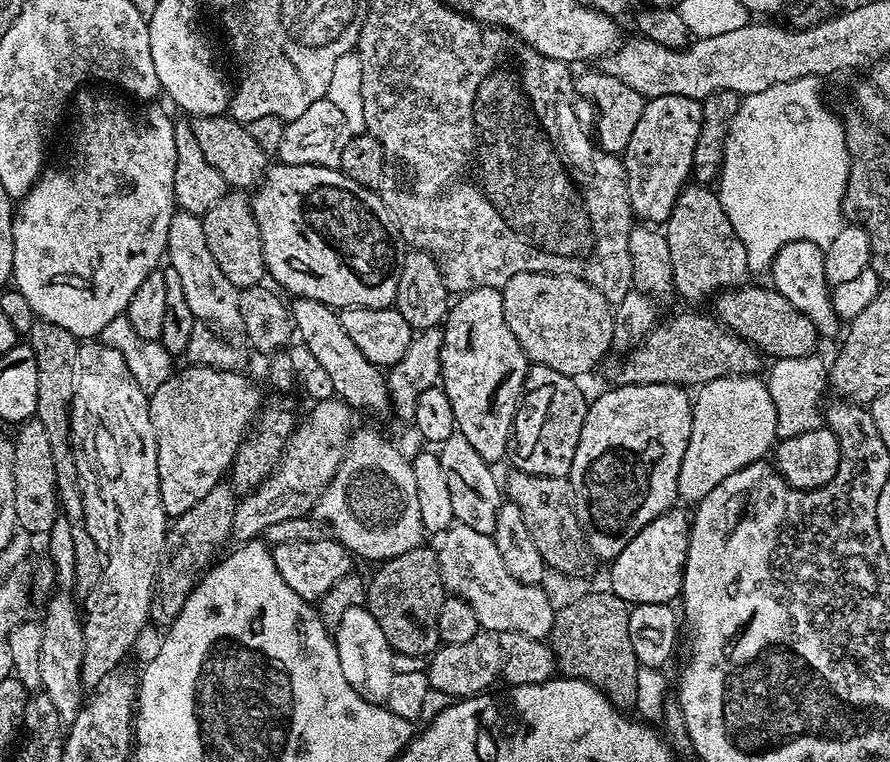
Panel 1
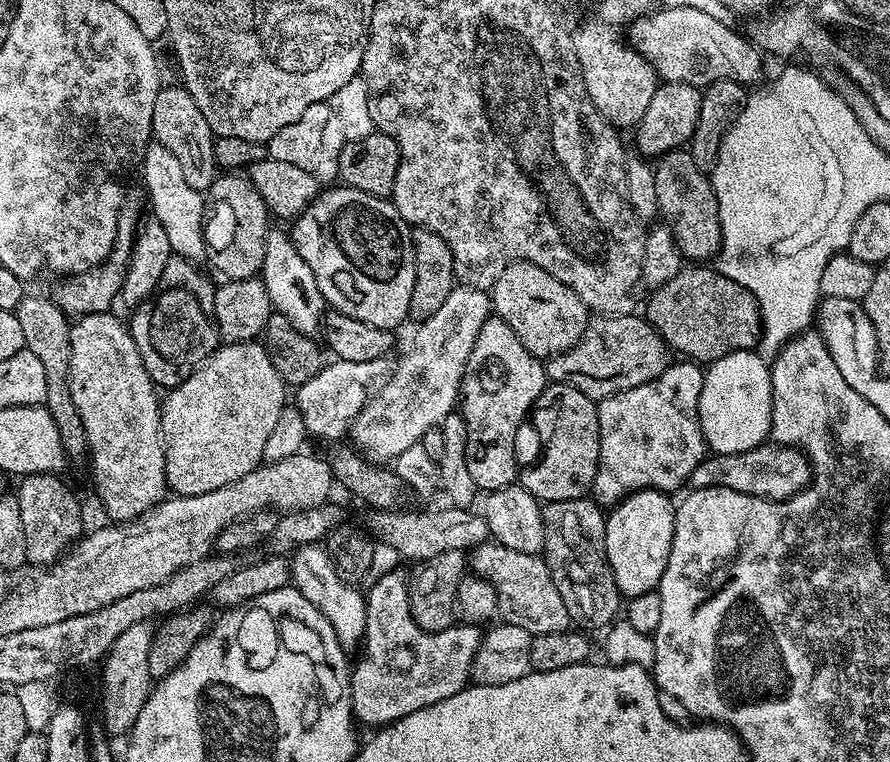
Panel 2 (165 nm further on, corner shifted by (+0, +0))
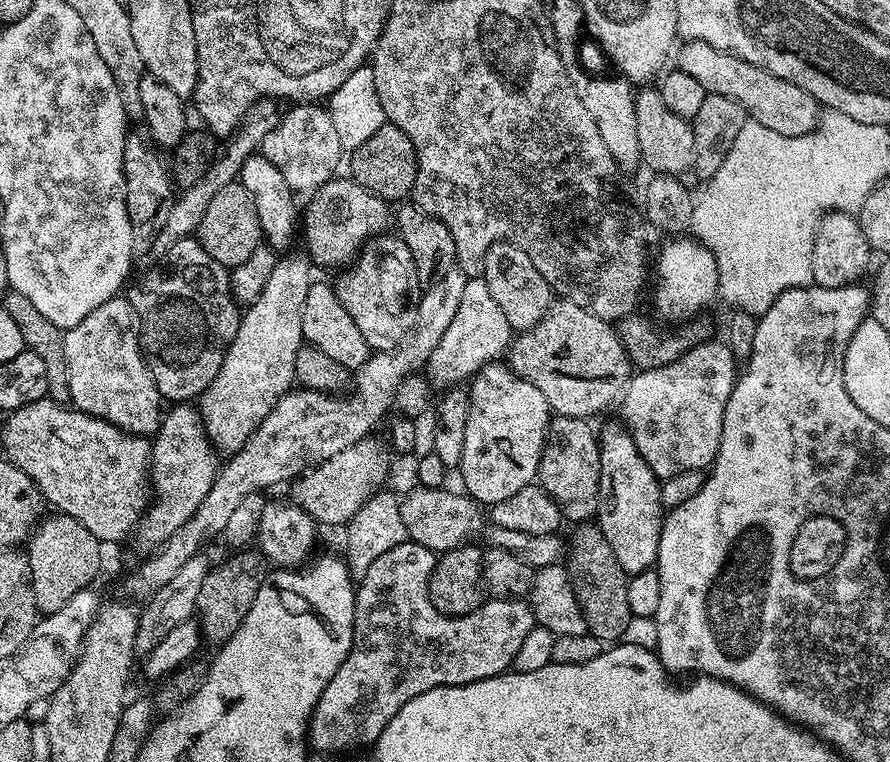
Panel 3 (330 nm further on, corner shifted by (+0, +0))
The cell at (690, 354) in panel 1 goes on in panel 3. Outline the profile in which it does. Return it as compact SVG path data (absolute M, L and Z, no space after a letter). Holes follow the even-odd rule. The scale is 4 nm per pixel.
M563 298L555 299L534 327L513 339L508 365L516 376L537 386L555 415L587 420L606 409L615 396L617 399L634 375L619 331L609 321Z

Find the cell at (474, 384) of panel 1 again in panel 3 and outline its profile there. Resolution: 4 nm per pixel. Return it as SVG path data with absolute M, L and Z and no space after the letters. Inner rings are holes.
M489 362L472 377L467 389L470 414L466 418L466 438L462 442L462 458L458 475L464 479L463 491L477 504L491 506L518 494L522 486L533 483L540 470L540 459L544 453L544 439L548 436L550 409L545 395L537 386L516 376L504 362Z

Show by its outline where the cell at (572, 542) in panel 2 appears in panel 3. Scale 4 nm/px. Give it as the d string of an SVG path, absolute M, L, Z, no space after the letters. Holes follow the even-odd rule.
M580 522L573 528L576 529L566 548L566 567L578 606L582 606L582 614L586 618L587 633L605 642L619 641L632 617L626 599L629 573L618 566L618 558L614 558L614 550L610 550L610 542L606 542L599 523Z

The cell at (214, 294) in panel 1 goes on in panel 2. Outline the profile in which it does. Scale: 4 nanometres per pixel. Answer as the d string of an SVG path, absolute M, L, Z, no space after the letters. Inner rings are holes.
M149 143L144 149L143 168L144 188L152 199L151 215L158 222L162 222L162 230L166 230L173 253L184 260L203 261L208 254L208 247L204 241L205 193L194 190L194 186L186 182L182 165L174 159L170 150L166 150L166 146Z

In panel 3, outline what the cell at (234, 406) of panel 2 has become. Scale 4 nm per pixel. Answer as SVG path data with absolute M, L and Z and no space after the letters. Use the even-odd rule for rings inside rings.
M292 255L277 259L262 294L243 309L238 334L234 334L234 342L226 350L222 370L198 398L200 421L217 453L242 450L266 414L296 384L294 358L298 358L298 350L304 344L302 302L306 302L306 290L314 282L314 265L307 255Z

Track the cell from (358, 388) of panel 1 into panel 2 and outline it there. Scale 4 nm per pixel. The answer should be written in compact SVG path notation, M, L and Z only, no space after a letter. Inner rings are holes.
M273 227L266 242L266 258L262 258L259 279L266 286L266 294L270 294L273 309L286 317L294 330L302 330L302 334L315 337L321 331L326 311L324 295L318 290L318 282L314 278L314 270L306 266L306 258L298 254L291 235L280 228Z

